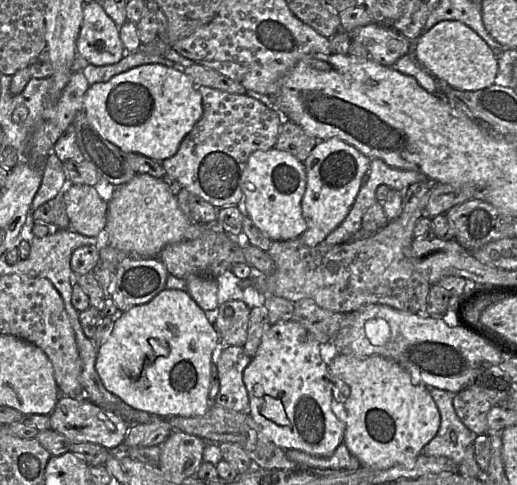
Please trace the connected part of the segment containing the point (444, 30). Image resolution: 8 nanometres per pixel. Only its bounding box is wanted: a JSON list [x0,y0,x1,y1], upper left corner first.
[413,20,498,91]

